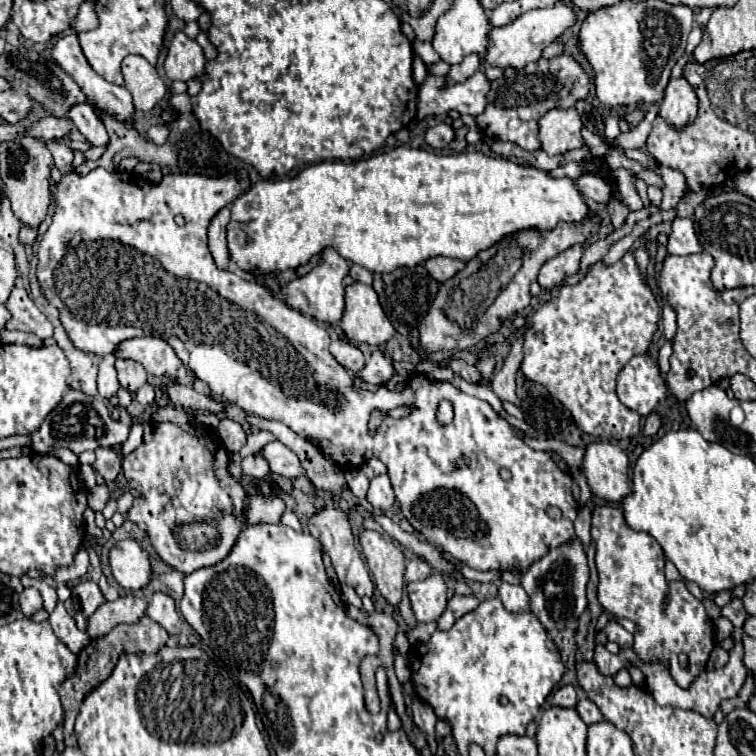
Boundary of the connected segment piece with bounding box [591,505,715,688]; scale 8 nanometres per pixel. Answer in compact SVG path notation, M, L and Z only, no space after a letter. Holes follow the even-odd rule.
M603 505L592 511L591 537L597 544L599 604L605 612L637 624L635 654L641 662L667 664L675 684L689 688L703 672L715 648L713 621L704 605L683 582L669 582L665 578L665 554L661 546L649 534L629 528L619 508ZM681 652L689 656L689 670L683 670L677 662L677 654Z

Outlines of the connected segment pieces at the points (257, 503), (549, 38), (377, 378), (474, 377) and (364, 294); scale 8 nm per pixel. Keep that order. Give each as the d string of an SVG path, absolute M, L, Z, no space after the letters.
M253 496L249 498L249 510L245 516L249 516L251 524L267 522L267 524L281 524L281 516L285 512L285 502L279 496L273 498L263 498L263 496Z
M555 4L549 8L537 8L521 14L513 24L493 28L491 44L485 54L485 64L483 66L499 66L499 68L523 68L527 62L537 62L541 58L541 52L555 42L559 36L563 36L573 24L577 24L577 12L573 6L567 4Z
M373 352L361 372L355 376L367 384L385 384L393 376L393 360L383 352Z
M451 360L451 362L449 362L449 368L451 368L457 376L461 376L463 380L467 380L469 384L481 384L481 382L483 382L483 376L479 374L479 370L477 370L475 366L465 364L463 360Z
M359 282L345 288L345 310L339 326L351 342L375 348L395 336L395 328L385 316L375 290Z

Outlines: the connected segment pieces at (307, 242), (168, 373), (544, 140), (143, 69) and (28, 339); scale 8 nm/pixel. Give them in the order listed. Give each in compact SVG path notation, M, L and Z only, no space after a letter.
M397 146L393 150L387 150L383 154L375 154L371 158L365 160L357 160L357 162L321 162L321 164L313 164L307 166L305 170L301 170L301 174L297 178L291 180L277 180L277 182L257 182L249 192L241 194L233 204L231 204L231 220L227 224L227 242L229 242L229 252L231 252L231 260L245 272L283 272L287 268L297 268L301 264L307 264L311 260L311 256L323 252L327 246L333 246L339 250L339 254L359 266L365 266L371 272L393 272L395 268L407 266L413 268L429 258L435 256L447 256L447 258L459 258L463 262L469 262L471 258L475 258L475 254L479 254L481 250L491 248L493 244L497 244L499 240L503 240L509 234L515 234L519 230L539 230L539 232L549 232L553 230L559 222L583 222L589 216L589 208L585 204L585 198L577 186L577 180L573 178L553 178L549 176L549 172L539 170L535 166L529 164L517 164L505 158L493 158L493 156L485 156L481 152L475 150L463 151L456 154L435 154L435 152L427 152L427 150L415 150L409 146Z
M133 338L125 340L117 346L117 358L131 358L145 366L145 370L159 378L169 378L185 384L193 384L195 378L189 380L187 368L175 356L173 348L165 344L161 338Z
M553 108L553 112L547 112L541 118L539 140L543 150L549 156L565 154L569 150L577 150L585 146L581 130L583 130L583 124L575 108L569 108L569 110Z
M127 56L123 60L123 76L125 88L133 96L135 110L149 112L167 94L165 82L159 78L157 70L141 56Z
M1 330L1 338L7 344L27 344L27 346L41 346L43 340L29 334L29 332L11 332L11 330Z

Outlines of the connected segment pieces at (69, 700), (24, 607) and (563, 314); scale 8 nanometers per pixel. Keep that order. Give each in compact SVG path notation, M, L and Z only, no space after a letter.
M143 616L137 624L119 624L117 628L113 628L109 634L95 638L89 642L89 646L85 646L79 652L79 662L77 662L77 670L71 678L67 678L61 686L59 686L59 696L61 696L61 704L63 704L63 712L65 712L65 720L63 720L63 734L65 734L65 746L77 746L77 738L73 732L73 724L75 718L79 714L81 702L85 700L85 696L89 692L93 692L101 682L105 682L113 668L117 666L117 660L121 654L125 652L135 652L135 654L157 654L169 640L169 634L153 620L149 620L149 616Z
M25 588L19 596L19 606L25 616L33 616L37 610L43 608L43 600L37 588Z
M627 252L613 266L603 266L601 262L597 262L579 284L553 288L551 300L533 314L531 326L523 336L525 358L521 364L521 372L529 380L543 384L549 394L571 412L575 424L583 432L601 440L631 438L641 430L641 416L619 402L615 394L615 378L623 364L627 364L633 356L647 352L653 334L657 332L659 312L661 308L643 282L635 264L635 256L631 252Z

